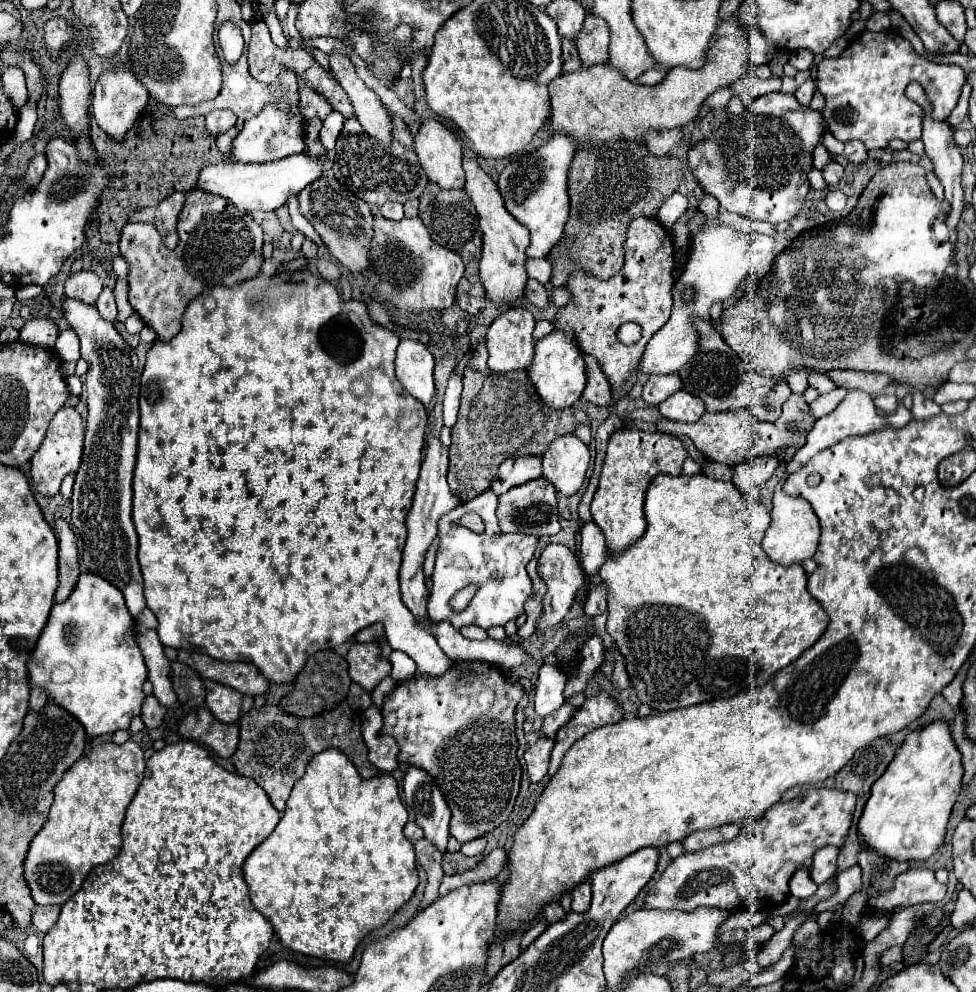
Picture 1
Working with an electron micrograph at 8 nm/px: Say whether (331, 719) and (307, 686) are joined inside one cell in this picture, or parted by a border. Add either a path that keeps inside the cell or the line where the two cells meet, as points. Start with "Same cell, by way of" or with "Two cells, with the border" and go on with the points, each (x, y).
Two cells, with the border (278, 702), (280, 708), (287, 713), (301, 717), (312, 717), (345, 701)

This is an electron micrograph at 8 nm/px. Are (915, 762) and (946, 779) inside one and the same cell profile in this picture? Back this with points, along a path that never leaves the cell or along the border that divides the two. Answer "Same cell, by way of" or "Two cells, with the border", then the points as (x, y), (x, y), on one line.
Same cell, by way of (931, 774)

